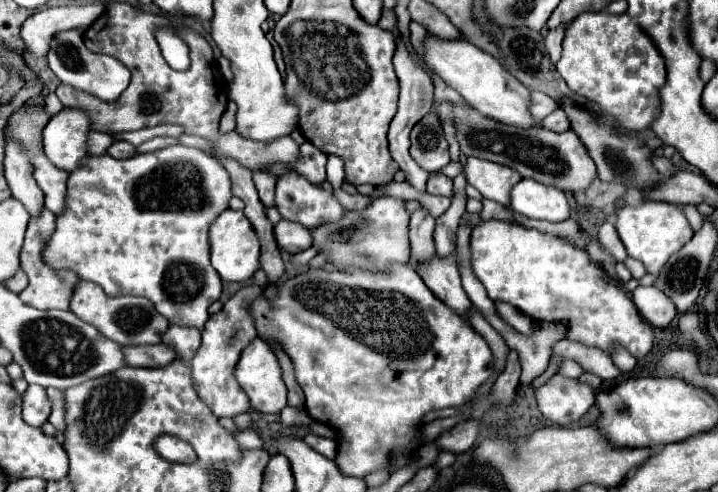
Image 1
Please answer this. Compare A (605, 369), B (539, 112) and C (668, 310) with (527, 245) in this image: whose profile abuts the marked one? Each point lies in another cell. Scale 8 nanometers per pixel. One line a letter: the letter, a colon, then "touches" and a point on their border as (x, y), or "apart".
A: touches (587, 345)
B: apart
C: touches (638, 311)

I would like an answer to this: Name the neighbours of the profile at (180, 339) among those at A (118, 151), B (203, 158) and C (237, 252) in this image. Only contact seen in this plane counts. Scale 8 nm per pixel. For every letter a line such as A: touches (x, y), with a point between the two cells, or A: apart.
A: apart
B: touches (187, 326)
C: apart

